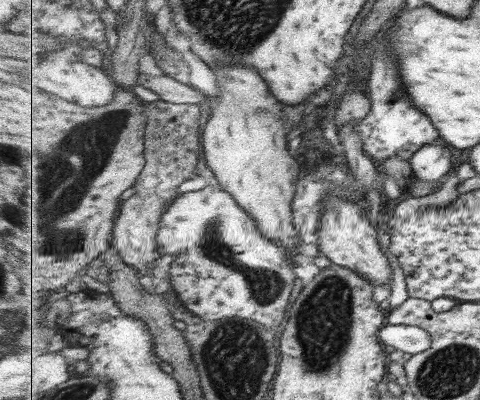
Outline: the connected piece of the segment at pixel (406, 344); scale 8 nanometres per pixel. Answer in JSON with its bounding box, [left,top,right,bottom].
[379,324,432,355]

